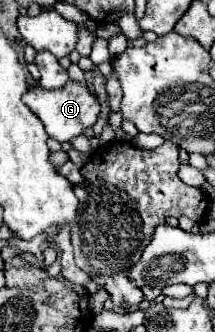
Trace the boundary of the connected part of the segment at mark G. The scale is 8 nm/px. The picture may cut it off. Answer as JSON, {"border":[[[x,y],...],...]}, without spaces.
{"border":[[[70,81],[70,83],[66,83],[66,87],[54,89],[54,91],[34,87],[26,93],[24,103],[32,109],[32,113],[38,115],[38,119],[44,123],[46,133],[52,139],[56,139],[58,143],[64,143],[64,141],[70,141],[70,139],[78,137],[84,129],[88,129],[96,123],[98,113],[100,113],[98,99],[90,95],[86,85],[80,85],[80,83],[74,83],[74,81]]]}

